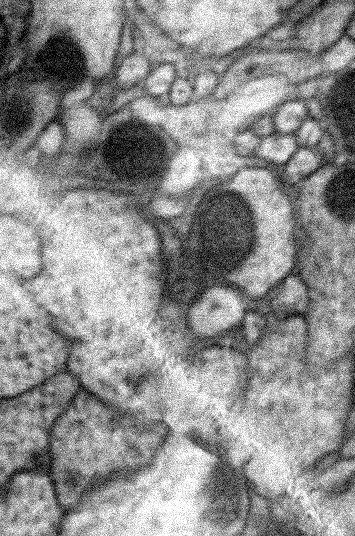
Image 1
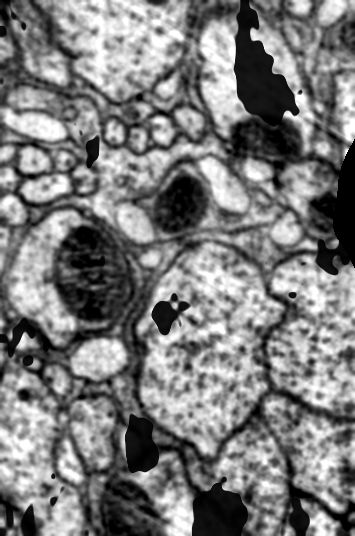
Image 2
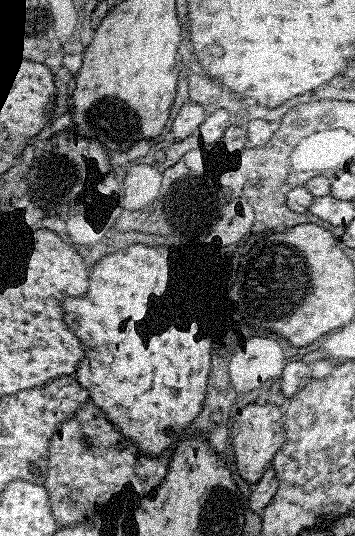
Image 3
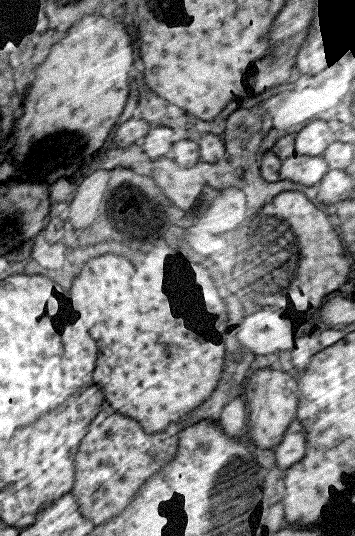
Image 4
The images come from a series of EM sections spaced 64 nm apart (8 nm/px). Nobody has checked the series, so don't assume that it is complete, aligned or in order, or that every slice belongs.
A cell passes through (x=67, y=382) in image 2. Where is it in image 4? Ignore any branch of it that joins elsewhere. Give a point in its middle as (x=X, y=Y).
(x=306, y=348)

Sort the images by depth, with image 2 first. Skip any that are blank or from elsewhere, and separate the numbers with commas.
2, 4, 3, 1

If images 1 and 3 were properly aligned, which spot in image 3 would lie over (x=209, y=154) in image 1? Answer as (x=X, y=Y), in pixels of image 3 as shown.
(x=263, y=203)

